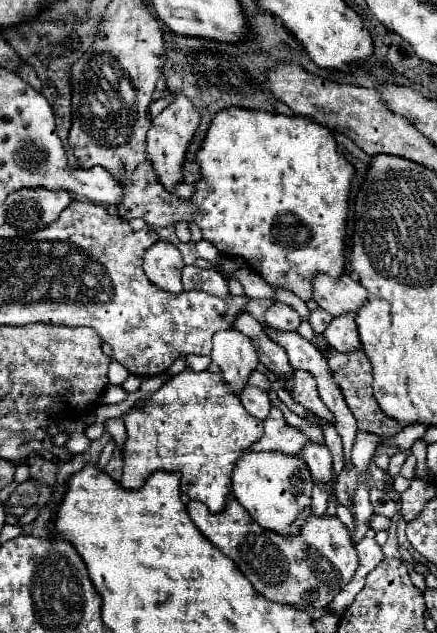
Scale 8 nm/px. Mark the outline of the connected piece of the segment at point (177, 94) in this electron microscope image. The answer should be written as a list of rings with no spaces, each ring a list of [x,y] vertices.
[[[165,89],[163,95],[171,95],[173,101],[159,113],[159,117],[153,119],[151,131],[147,133],[147,155],[153,163],[153,171],[157,175],[157,179],[161,181],[161,185],[167,191],[173,191],[173,185],[177,181],[181,181],[181,167],[185,161],[185,151],[187,145],[195,133],[195,129],[199,127],[199,111],[197,107],[193,107],[193,103],[189,99],[185,99],[185,95],[181,95],[181,91],[169,91]]]

